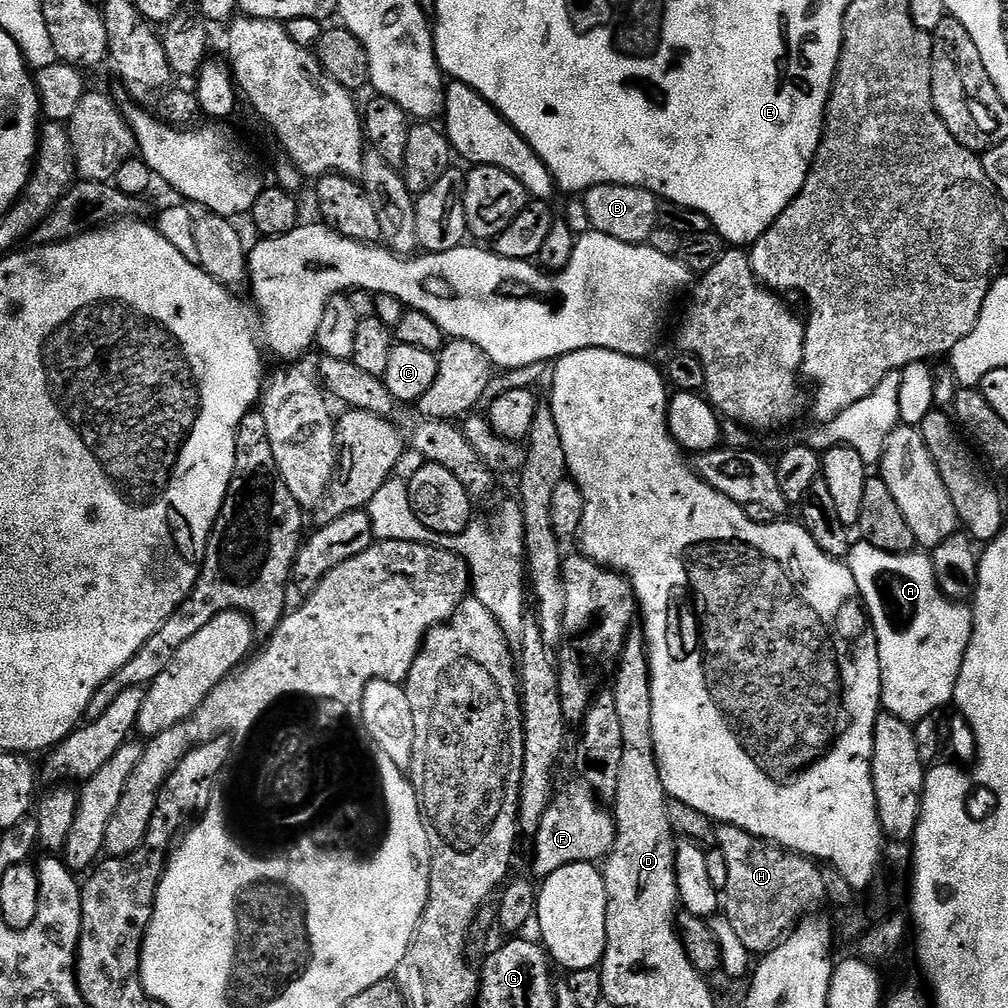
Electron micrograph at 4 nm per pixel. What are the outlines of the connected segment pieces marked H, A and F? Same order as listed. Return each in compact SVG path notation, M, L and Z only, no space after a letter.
M722 824L715 829L714 844L726 854L722 916L734 926L734 934L738 934L742 946L746 946L750 954L763 954L781 944L801 920L819 909L816 907L820 903L825 903L817 861L759 840L733 824Z
M863 542L853 543L852 549L848 551L846 563L848 569L854 574L854 582L858 582L858 590L860 591L860 599L864 601L864 611L867 612L870 621L870 627L878 642L878 654L880 655L880 699L882 708L887 715L897 716L909 722L915 722L938 712L947 709L947 704L953 703L956 695L956 683L958 682L958 674L962 670L962 662L966 650L970 646L970 638L972 637L972 609L967 603L953 602L946 599L940 593L940 587L936 584L934 578L934 570L932 569L932 561L927 555L921 554L919 551L913 550L904 553L903 556L895 556L892 552L886 550L878 550L874 546Z
M575 782L564 797L557 799L542 814L542 822L531 837L532 868L540 878L562 870L567 864L591 864L607 857L614 846L616 822L611 811L601 804L595 792L583 782Z

